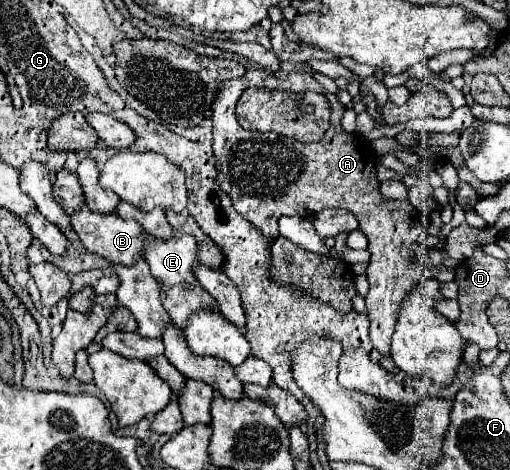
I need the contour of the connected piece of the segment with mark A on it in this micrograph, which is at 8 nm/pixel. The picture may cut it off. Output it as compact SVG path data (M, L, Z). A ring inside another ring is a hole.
M250 70L242 78L220 84L216 92L216 102L212 106L218 184L230 196L234 208L270 242L278 236L274 222L280 216L310 218L326 208L344 208L356 216L356 220L360 222L360 230L368 236L370 252L370 340L374 350L390 358L390 340L398 322L398 312L402 310L402 300L408 296L408 292L414 290L414 280L422 276L422 270L414 270L410 264L410 260L414 258L410 246L414 242L426 240L428 234L410 202L388 202L380 196L380 182L374 168L376 156L372 154L374 150L368 142L344 132L340 124L344 110L346 108L340 104L338 96L326 92L316 82L316 78L304 70L288 74L286 82L278 82L272 72ZM246 88L292 88L294 94L304 94L308 90L320 92L330 102L330 128L326 130L322 140L310 144L280 136L276 132L244 130L236 120L234 106Z

